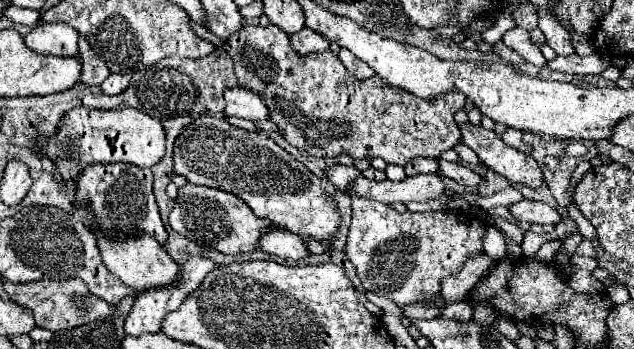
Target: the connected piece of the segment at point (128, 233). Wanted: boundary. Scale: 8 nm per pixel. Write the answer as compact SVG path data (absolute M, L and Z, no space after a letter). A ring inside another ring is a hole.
M91 164L77 182L75 208L91 208L97 230L111 240L125 240L141 234L153 236L161 246L167 242L167 230L161 222L159 208L153 196L153 174L149 168L139 168L133 164ZM77 202L89 202L77 204Z

